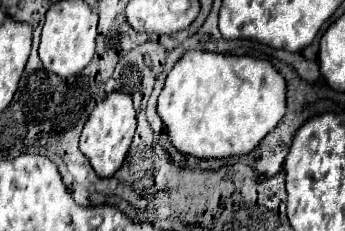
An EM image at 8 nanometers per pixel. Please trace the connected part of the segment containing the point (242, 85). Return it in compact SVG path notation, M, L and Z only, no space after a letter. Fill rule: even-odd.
M186 52L170 70L158 98L158 116L174 148L206 160L252 152L276 128L284 108L286 84L268 60L212 52Z

